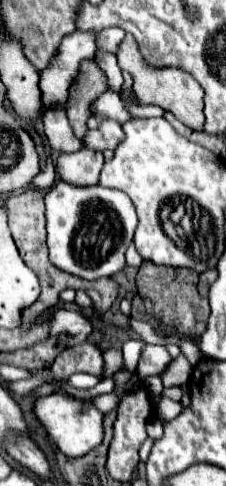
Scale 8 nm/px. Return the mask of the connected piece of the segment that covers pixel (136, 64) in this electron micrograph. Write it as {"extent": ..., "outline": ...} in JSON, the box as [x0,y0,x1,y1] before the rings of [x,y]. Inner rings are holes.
{"extent":[117,33,205,131],"outline":[[[129,33],[125,35],[123,43],[117,49],[117,61],[119,61],[121,69],[127,69],[131,73],[130,75],[128,72],[122,72],[124,79],[122,90],[127,91],[127,89],[133,87],[137,99],[143,103],[141,105],[137,101],[137,105],[131,105],[131,103],[127,103],[127,99],[121,98],[133,115],[137,115],[137,117],[163,117],[165,111],[169,111],[181,123],[185,123],[187,127],[191,127],[195,131],[201,131],[201,127],[203,127],[203,95],[205,93],[203,93],[203,87],[193,79],[191,73],[187,73],[179,67],[151,67],[151,65],[147,65],[147,61],[143,59],[143,55],[139,51],[139,45],[137,45],[135,37],[129,35]],[[153,105],[159,105],[159,107],[153,107]]]}

